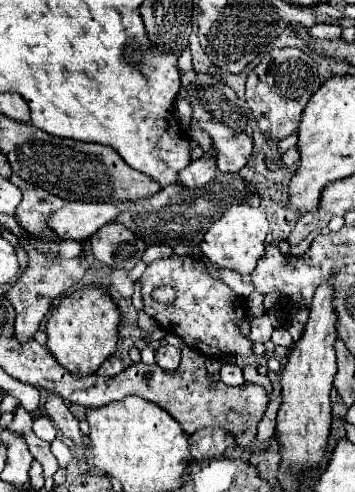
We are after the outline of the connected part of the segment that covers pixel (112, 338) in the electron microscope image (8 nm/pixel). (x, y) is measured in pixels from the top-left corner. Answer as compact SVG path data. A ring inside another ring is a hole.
M85 285L83 289L65 297L51 313L47 323L47 349L63 367L75 375L89 375L117 351L121 311L113 297L101 285Z

